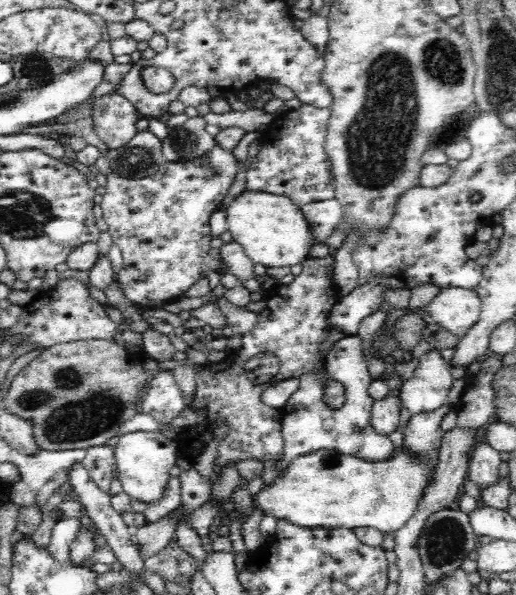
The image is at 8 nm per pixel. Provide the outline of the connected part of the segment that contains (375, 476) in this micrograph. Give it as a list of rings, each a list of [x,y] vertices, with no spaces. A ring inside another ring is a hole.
[[[396,447],[393,455],[387,461],[365,461],[353,455],[339,453],[338,449],[319,449],[309,455],[301,455],[289,463],[283,477],[277,477],[273,485],[265,487],[255,503],[267,515],[273,515],[277,520],[287,520],[300,528],[351,529],[357,527],[373,527],[385,535],[394,535],[417,511],[419,501],[423,498],[425,487],[433,479],[434,469],[422,467],[418,459],[414,459]]]

